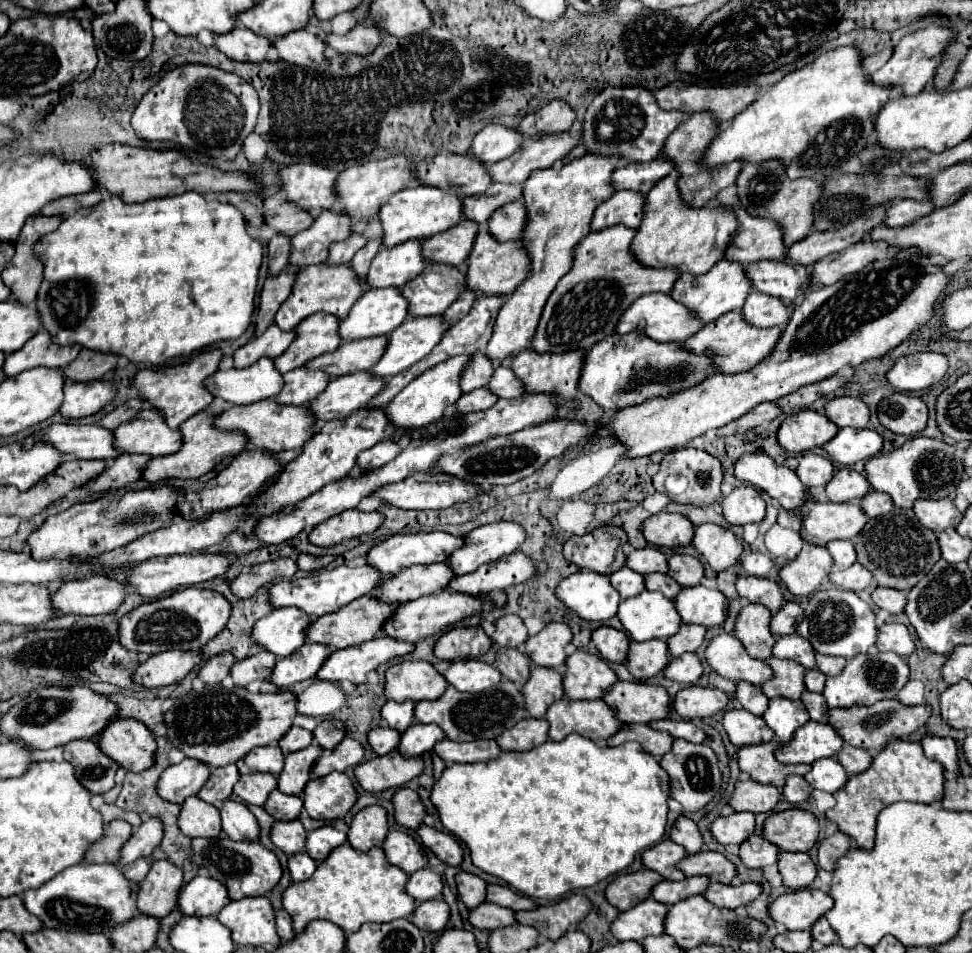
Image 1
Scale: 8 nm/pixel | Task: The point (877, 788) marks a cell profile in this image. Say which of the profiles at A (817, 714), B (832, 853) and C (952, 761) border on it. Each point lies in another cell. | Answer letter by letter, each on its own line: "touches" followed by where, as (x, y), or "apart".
A: apart
B: touches (847, 835)
C: touches (930, 758)

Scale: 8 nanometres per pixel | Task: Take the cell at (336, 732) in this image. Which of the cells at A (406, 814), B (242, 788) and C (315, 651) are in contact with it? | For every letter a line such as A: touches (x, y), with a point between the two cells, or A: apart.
A: apart
B: apart
C: apart

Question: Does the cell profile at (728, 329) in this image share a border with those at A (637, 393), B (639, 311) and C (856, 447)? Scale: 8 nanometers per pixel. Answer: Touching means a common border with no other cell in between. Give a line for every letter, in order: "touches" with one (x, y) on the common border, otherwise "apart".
A: touches (700, 353)
B: touches (691, 335)
C: apart

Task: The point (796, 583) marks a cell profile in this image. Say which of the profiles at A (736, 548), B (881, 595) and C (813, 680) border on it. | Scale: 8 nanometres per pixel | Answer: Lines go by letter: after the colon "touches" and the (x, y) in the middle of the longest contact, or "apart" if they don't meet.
A: apart
B: apart
C: apart

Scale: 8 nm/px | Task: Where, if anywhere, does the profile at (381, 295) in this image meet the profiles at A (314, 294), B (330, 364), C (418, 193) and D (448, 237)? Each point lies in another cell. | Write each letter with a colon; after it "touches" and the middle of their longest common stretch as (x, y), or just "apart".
A: touches (351, 307)
B: touches (363, 338)
C: apart
D: apart

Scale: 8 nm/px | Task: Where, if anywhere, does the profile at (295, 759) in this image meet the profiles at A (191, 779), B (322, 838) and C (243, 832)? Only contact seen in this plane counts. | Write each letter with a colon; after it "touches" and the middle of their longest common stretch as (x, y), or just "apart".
A: apart
B: apart
C: apart

